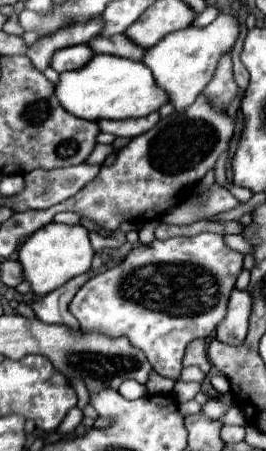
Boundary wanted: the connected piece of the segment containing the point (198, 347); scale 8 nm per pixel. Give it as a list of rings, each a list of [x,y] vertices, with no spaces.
[[[193,340],[187,350],[185,350],[185,358],[183,358],[183,366],[199,366],[201,370],[205,370],[205,374],[209,374],[211,370],[211,362],[207,358],[207,340]]]

